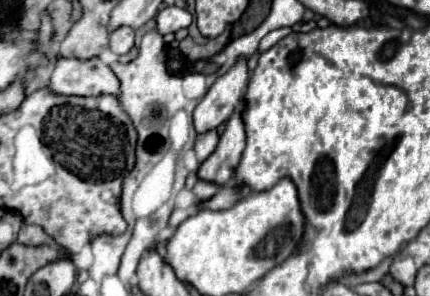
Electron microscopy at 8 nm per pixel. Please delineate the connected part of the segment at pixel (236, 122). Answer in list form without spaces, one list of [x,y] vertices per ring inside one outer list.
[[[239,106],[235,114],[227,120],[227,128],[221,134],[215,152],[205,162],[201,162],[197,178],[209,180],[215,186],[227,186],[241,160],[243,148],[245,148],[245,126],[241,120],[241,106]]]

